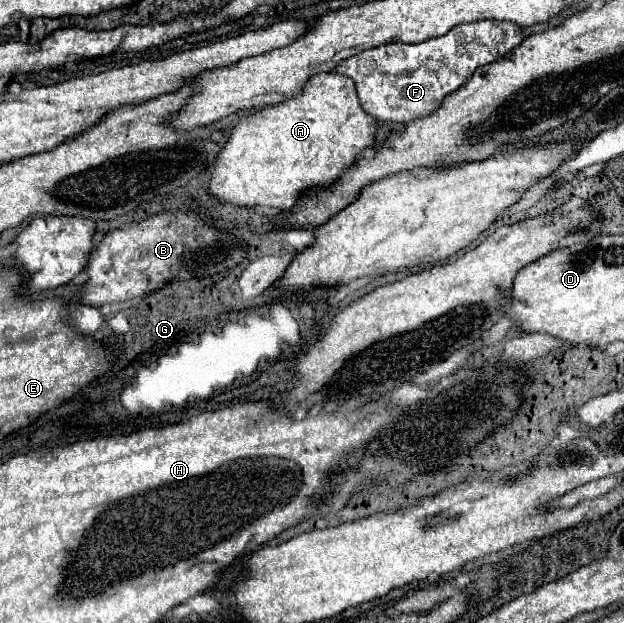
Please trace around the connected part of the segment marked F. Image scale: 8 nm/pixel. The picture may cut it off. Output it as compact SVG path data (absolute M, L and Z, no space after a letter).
M480 20L458 24L448 34L418 44L382 44L364 50L338 64L336 72L356 82L362 108L380 122L408 124L416 118L434 114L442 100L458 90L474 74L478 66L492 64L500 56L514 50L524 40L520 26L500 20Z

